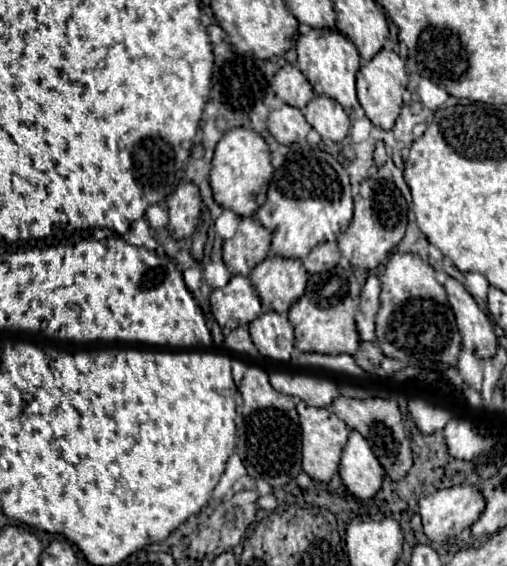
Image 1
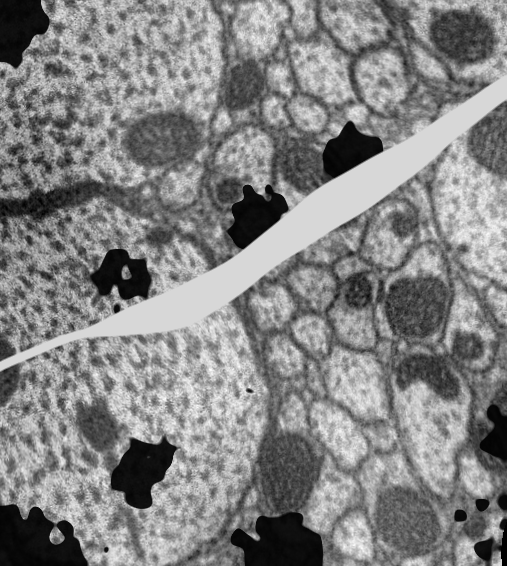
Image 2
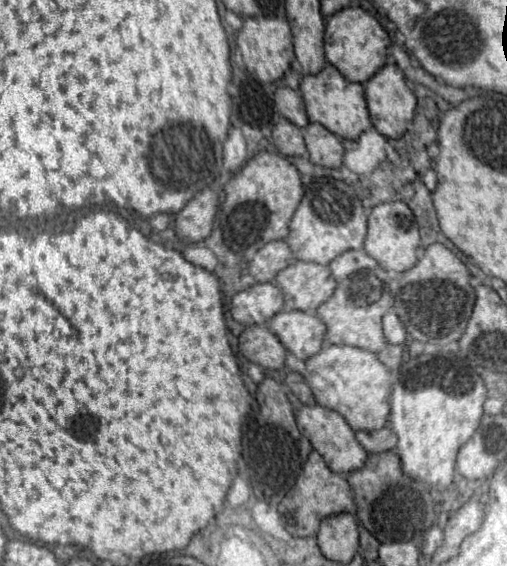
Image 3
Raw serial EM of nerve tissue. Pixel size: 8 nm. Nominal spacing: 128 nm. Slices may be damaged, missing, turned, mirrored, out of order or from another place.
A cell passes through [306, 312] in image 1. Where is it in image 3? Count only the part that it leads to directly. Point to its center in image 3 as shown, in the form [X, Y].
[355, 310]

